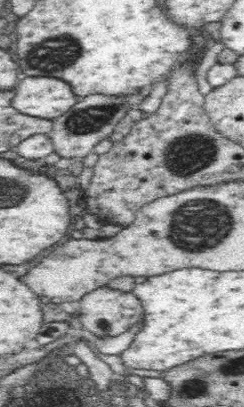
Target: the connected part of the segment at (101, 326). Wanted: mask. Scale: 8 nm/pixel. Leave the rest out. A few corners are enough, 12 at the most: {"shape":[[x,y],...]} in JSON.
{"shape":[[107,288],[80,300],[81,326],[119,336],[143,318],[136,295]]}

